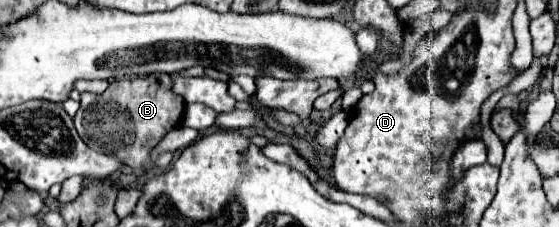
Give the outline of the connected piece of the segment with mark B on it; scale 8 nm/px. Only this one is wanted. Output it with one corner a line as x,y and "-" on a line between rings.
149,74
133,80
117,80
109,84
103,94
81,94
81,108
73,122
83,142
99,152
119,152
125,156
125,164
131,168
141,168
151,148
155,148
161,138
183,122
185,100
171,92
169,74

